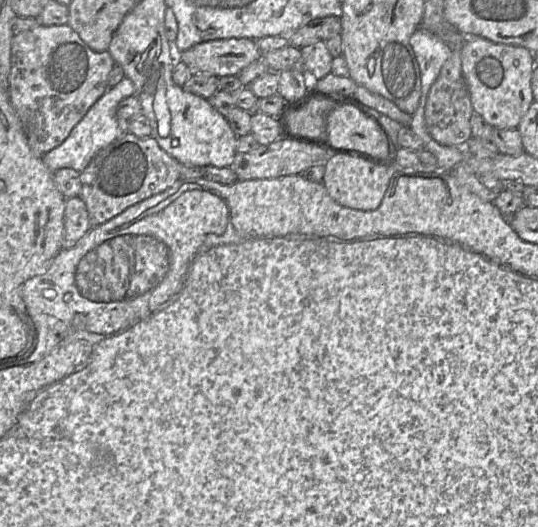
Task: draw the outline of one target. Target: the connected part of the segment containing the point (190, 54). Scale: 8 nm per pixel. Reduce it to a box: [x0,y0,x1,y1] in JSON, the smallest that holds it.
[176,38,261,78]

